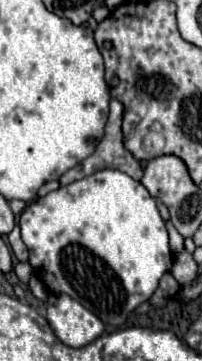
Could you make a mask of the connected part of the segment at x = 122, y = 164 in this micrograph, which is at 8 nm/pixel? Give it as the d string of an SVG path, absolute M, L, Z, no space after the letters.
M110 100L110 114L106 120L104 136L96 142L94 154L88 156L80 166L74 166L72 170L64 172L60 176L60 186L68 186L76 180L82 180L84 176L94 174L96 170L104 170L104 168L116 168L120 172L126 172L134 180L142 178L140 162L136 162L122 144L120 124L122 124L122 106L118 100Z

